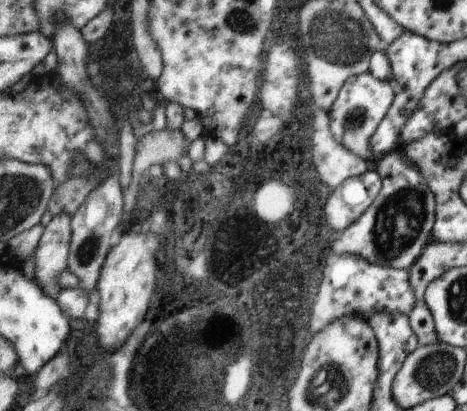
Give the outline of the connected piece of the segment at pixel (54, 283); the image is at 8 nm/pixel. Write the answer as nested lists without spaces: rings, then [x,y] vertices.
[[[61,214],[49,228],[45,228],[43,240],[35,254],[35,278],[53,300],[57,300],[63,292],[59,278],[69,270],[71,242],[73,218],[71,214]]]

